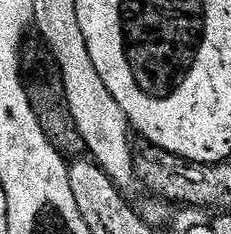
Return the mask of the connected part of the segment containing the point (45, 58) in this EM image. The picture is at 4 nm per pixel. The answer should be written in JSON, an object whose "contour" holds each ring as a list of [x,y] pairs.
{"contour":[[[28,42],[21,52],[23,88],[27,91],[29,105],[33,105],[33,113],[37,113],[37,121],[45,137],[49,137],[49,145],[53,145],[53,149],[60,151],[68,160],[74,161],[86,152],[87,146],[77,129],[77,121],[73,121],[69,97],[65,97],[65,77],[61,77],[61,69],[51,50],[42,42],[34,42]]]}

